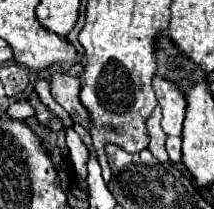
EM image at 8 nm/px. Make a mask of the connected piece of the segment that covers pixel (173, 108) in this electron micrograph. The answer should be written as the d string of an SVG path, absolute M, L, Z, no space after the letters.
M154 76L152 78L152 86L158 98L158 104L162 106L162 130L168 136L182 136L182 122L184 122L184 94L180 94L180 90L176 90L176 86L172 86L168 80Z

